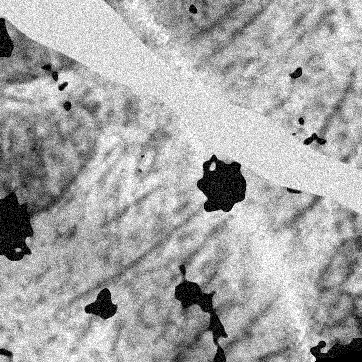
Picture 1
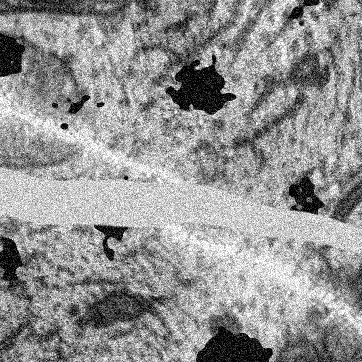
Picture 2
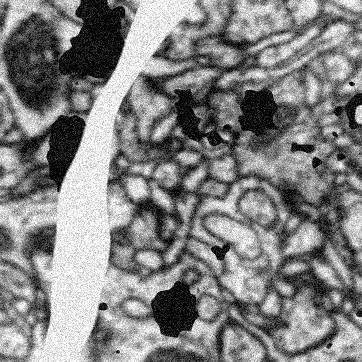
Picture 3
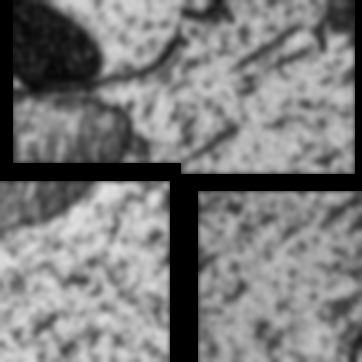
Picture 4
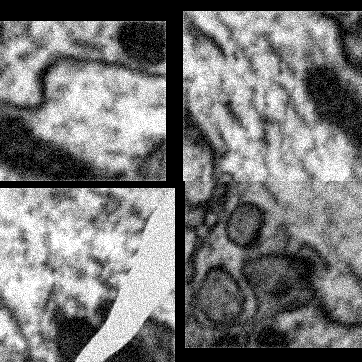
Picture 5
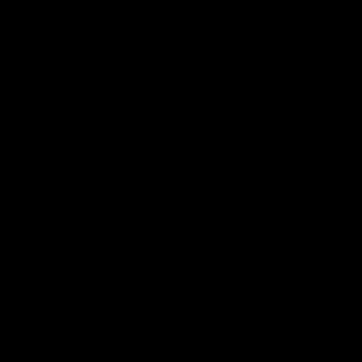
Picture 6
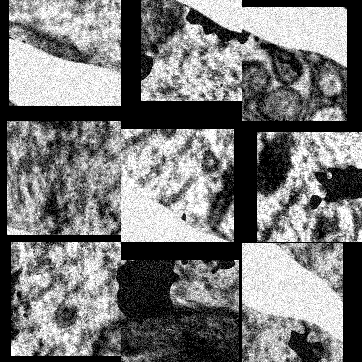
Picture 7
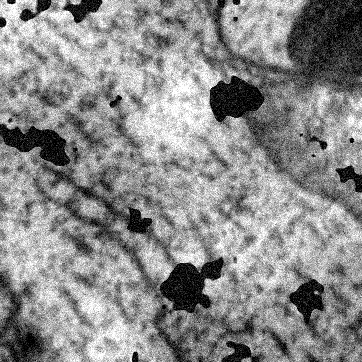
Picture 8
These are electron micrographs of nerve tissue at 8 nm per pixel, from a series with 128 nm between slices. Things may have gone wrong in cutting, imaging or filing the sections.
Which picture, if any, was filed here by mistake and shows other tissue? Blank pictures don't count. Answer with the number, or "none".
3

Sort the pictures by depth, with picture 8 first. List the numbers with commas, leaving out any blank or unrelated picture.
8, 4, 1, 2, 7, 5

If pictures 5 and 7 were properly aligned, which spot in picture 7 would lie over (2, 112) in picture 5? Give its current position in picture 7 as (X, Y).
(72, 156)

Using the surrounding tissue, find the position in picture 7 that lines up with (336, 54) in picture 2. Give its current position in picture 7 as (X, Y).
(353, 209)

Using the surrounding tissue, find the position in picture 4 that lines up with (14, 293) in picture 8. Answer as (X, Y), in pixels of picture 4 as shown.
(355, 361)

